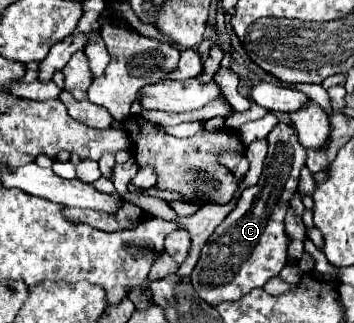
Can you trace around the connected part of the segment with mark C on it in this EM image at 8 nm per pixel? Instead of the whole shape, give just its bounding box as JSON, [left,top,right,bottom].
[189,124,305,306]

